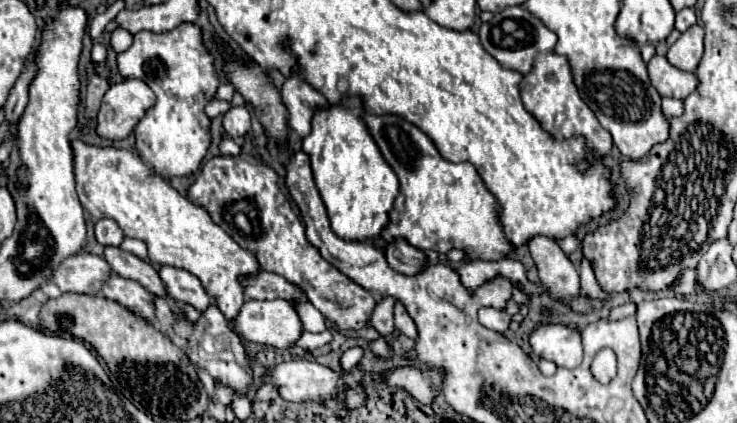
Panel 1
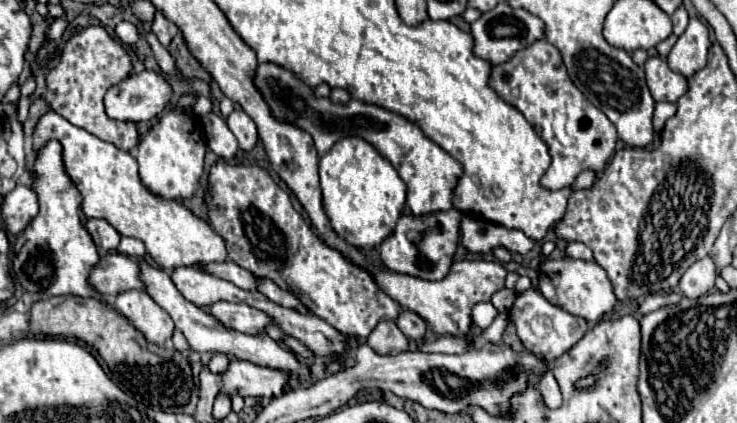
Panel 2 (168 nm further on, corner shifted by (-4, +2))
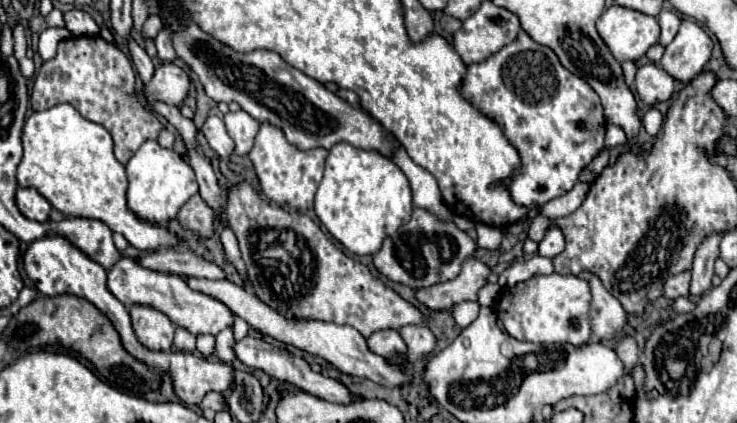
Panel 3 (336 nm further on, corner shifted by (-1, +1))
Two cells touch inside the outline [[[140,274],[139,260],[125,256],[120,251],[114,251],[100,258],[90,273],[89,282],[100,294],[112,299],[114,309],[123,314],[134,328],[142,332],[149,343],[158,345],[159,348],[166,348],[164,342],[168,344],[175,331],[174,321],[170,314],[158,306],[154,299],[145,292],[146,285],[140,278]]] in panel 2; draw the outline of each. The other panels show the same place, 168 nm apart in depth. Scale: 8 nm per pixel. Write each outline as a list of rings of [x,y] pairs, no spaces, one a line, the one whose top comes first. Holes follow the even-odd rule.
[[[114,251],[100,258],[90,273],[89,282],[100,294],[112,299],[128,290],[145,290],[140,274],[139,260]]]
[[[128,290],[111,300],[112,306],[130,321],[146,340],[166,348],[164,342],[170,342],[175,324],[166,310],[158,306],[145,290]]]

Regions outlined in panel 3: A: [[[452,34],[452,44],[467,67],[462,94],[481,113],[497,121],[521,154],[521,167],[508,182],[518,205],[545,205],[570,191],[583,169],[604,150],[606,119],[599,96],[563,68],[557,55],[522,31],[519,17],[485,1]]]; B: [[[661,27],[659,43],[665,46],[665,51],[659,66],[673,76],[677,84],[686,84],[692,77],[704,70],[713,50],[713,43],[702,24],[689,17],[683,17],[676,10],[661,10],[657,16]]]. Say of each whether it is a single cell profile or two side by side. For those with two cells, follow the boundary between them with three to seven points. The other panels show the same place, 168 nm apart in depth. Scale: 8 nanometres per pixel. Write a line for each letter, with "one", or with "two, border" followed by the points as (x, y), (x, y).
A: two, border (521, 31), (513, 40), (485, 60), (474, 62), (468, 66)
B: two, border (683, 17), (680, 20), (678, 31), (665, 46)

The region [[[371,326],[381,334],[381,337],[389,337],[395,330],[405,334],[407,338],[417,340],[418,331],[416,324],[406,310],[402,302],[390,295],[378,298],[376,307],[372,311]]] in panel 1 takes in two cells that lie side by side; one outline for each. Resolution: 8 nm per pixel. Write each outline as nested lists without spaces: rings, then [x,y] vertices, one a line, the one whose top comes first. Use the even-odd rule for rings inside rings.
[[[384,295],[378,298],[376,307],[372,311],[371,326],[381,334],[381,337],[387,338],[395,331],[394,308],[395,297]]]
[[[397,300],[395,301],[394,308],[394,324],[395,330],[398,331],[398,333],[405,334],[407,338],[414,341],[417,340],[418,331],[414,320],[412,320],[402,302]]]

